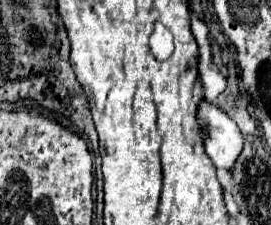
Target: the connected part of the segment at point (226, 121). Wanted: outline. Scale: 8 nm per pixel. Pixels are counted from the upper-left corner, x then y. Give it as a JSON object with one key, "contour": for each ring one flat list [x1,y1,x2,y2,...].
{"contour":[[201,99,197,119,203,127,205,151,213,165,231,169,243,149,243,137,237,123,221,107,211,105,207,99]]}

